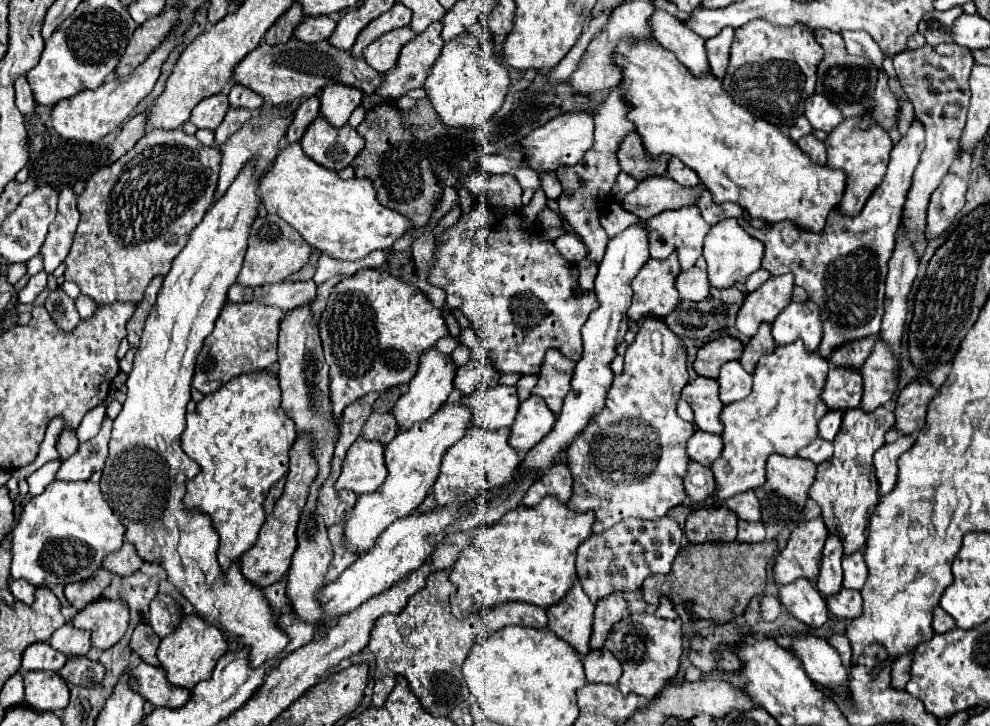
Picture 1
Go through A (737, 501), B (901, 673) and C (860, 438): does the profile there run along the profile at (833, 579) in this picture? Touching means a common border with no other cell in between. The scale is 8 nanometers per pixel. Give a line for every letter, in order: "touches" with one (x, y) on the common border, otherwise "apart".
A: apart
B: apart
C: touches (840, 538)

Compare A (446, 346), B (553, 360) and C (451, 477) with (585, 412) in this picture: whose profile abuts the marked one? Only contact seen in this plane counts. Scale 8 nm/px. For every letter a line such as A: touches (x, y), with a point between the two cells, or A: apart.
A: apart
B: touches (569, 388)
C: touches (517, 469)

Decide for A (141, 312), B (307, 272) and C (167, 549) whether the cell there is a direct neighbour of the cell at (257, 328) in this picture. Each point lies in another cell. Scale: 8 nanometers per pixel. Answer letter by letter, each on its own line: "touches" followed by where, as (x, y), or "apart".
A: apart
B: apart
C: touches (203, 344)

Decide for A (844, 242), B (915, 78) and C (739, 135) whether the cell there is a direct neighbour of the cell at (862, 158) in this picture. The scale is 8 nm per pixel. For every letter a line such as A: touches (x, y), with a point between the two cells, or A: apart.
A: touches (871, 192)
B: apart
C: touches (829, 167)

